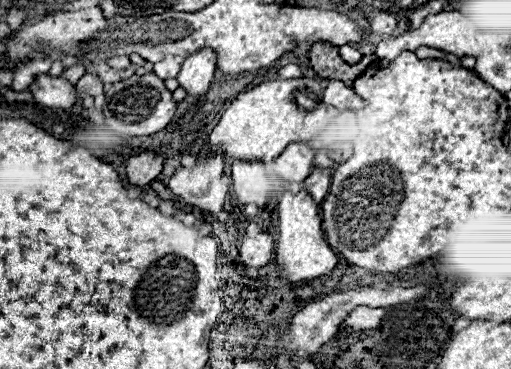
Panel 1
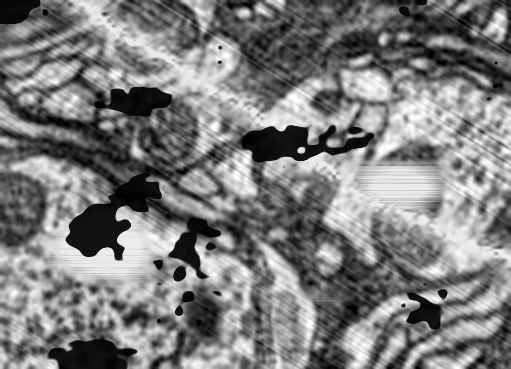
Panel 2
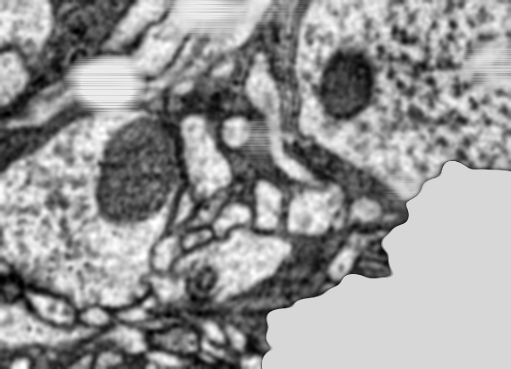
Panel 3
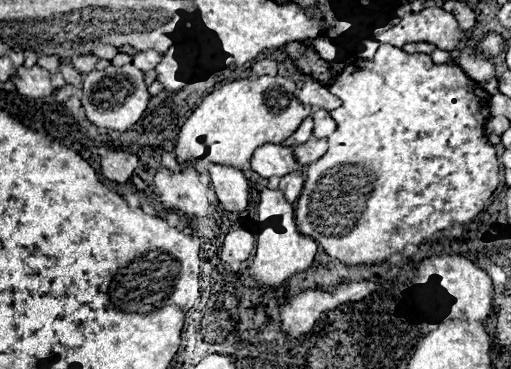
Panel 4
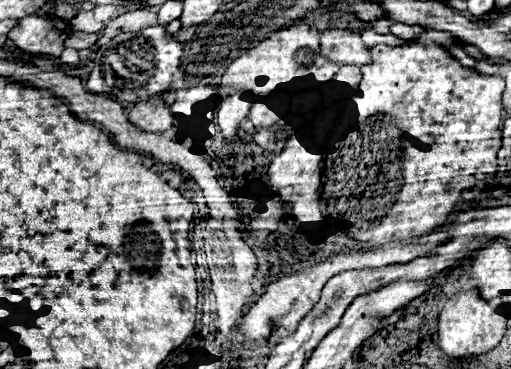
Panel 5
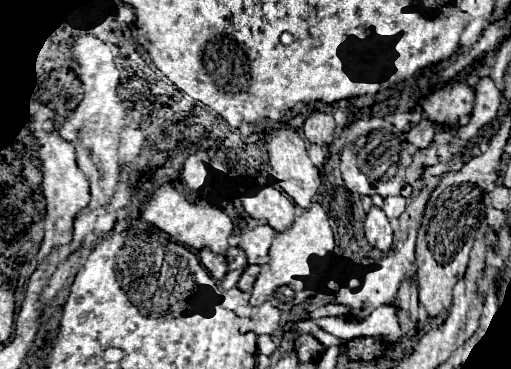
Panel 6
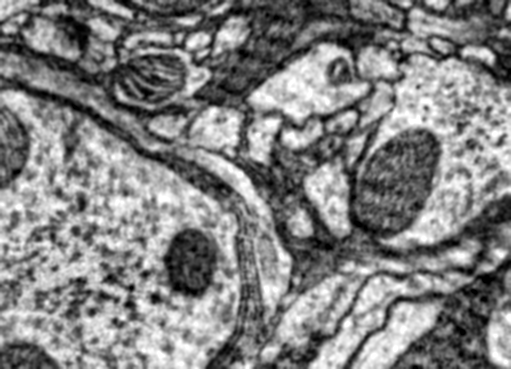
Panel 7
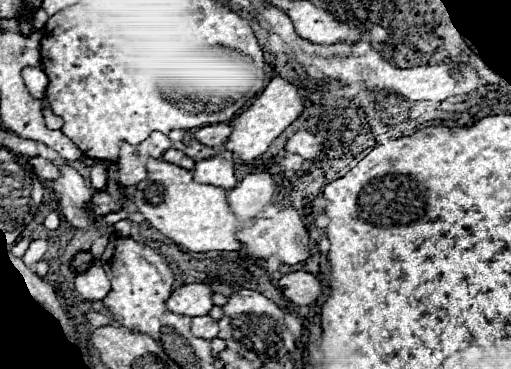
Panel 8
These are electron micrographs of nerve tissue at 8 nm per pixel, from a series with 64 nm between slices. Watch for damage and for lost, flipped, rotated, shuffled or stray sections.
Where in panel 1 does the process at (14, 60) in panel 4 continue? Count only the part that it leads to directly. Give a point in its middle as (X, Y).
(22, 76)

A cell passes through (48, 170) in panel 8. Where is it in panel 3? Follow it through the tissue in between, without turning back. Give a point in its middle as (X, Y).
(109, 357)

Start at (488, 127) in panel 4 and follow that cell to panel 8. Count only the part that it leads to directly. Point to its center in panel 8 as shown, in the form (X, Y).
(52, 3)

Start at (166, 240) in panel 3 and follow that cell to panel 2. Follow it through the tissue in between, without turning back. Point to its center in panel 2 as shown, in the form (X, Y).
(372, 117)

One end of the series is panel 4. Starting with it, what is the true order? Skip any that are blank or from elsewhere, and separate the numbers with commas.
4, 1, 8, 6, 3, 7, 5, 2

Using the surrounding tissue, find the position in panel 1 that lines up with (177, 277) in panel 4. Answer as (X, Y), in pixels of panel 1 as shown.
(197, 284)

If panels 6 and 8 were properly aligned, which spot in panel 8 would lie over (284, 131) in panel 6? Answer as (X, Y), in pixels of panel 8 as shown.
(305, 248)

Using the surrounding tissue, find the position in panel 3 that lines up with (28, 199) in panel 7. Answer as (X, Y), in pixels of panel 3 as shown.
(510, 150)

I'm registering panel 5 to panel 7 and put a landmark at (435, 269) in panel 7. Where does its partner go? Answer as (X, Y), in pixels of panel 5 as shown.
(404, 262)

